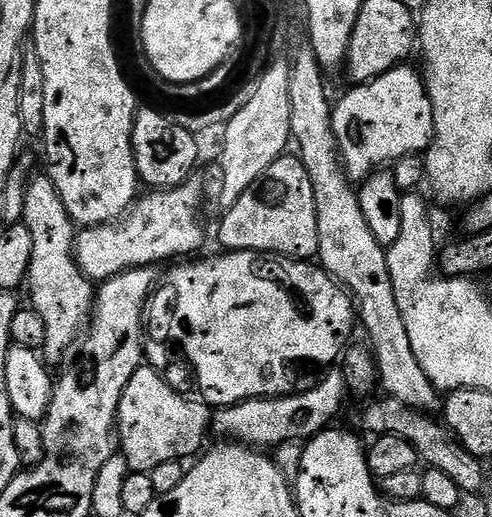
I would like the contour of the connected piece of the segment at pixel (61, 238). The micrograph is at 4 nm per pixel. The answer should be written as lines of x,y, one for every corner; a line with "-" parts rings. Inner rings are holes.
35,174
28,179
21,222
27,227
29,234
33,234
33,254
25,281
26,287
31,287
29,304
37,314
41,314
41,320
45,322
42,355
48,361
55,362
88,327
97,288
75,261
77,226
69,218
65,202
61,202
61,194
57,194
57,186
53,186
46,174

